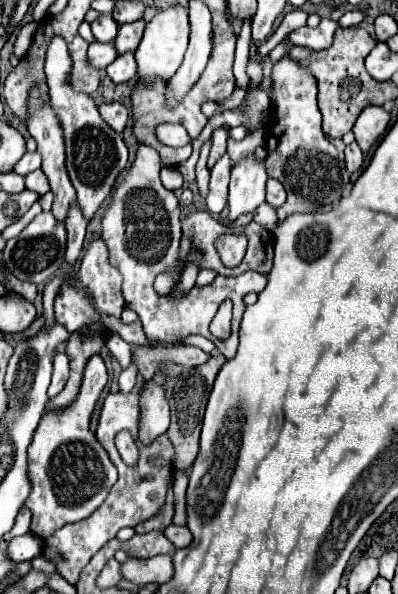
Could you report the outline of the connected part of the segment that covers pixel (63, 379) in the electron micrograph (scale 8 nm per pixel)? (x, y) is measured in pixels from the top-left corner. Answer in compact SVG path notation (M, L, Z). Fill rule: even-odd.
M63 351L55 353L55 359L53 359L53 377L51 377L51 385L49 385L49 399L53 399L67 383L67 377L69 377L69 361L67 361L67 355Z

